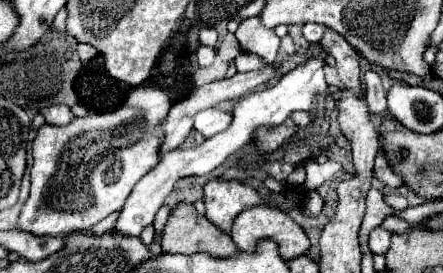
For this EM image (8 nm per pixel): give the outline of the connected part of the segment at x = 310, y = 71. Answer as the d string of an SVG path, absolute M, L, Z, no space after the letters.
M314 54L310 58L312 60L308 60L304 66L298 66L290 74L282 76L276 86L270 86L270 88L266 88L262 92L254 92L248 98L244 98L242 102L238 102L236 110L234 110L232 124L226 130L222 130L220 134L208 138L200 146L176 148L176 150L164 154L164 158L158 162L158 166L152 168L134 186L134 190L128 196L124 208L120 210L118 220L112 226L112 232L114 234L122 234L122 236L140 236L142 230L152 224L158 208L162 206L166 196L172 192L172 188L174 188L178 178L184 178L184 176L206 176L206 174L214 172L230 154L240 150L244 144L248 144L252 140L252 134L256 132L256 128L282 124L288 118L288 114L292 114L296 110L312 112L314 110L314 98L318 94L324 94L328 90L328 84L324 80L324 72L322 72L324 58L320 58L318 54Z

